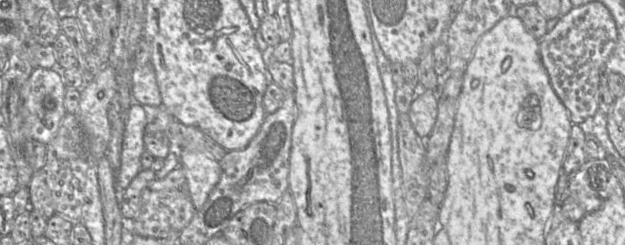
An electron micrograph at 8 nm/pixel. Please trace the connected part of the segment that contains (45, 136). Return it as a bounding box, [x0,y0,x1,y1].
[22,67,67,145]

